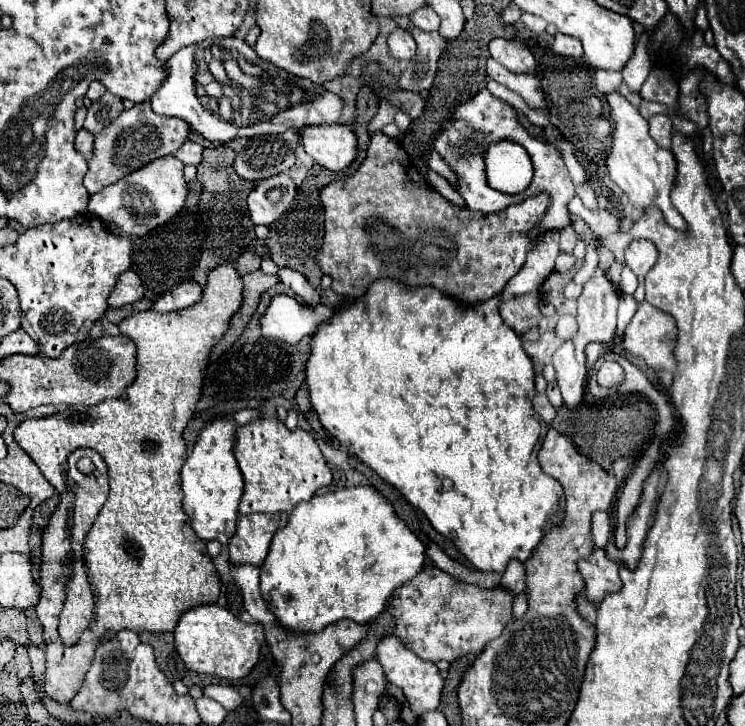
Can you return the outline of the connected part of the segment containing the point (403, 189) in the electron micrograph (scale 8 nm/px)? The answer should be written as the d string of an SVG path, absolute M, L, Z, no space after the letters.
M374 132L370 136L370 144L368 144L368 150L366 150L366 158L362 162L362 166L348 178L340 178L340 180L334 180L330 182L328 186L324 186L320 190L320 200L322 200L322 206L324 206L324 212L326 212L326 220L324 220L324 242L316 254L316 264L320 266L322 274L330 276L332 278L332 290L340 296L346 296L346 298L356 298L356 296L362 296L366 286L370 286L370 282L378 280L378 278L384 278L384 276L394 276L402 282L406 282L408 286L416 286L416 284L432 284L432 286L438 286L438 290L444 290L446 294L458 298L460 302L464 304L476 304L476 302L482 302L482 300L488 300L492 298L494 294L498 294L506 282L518 274L518 270L524 266L526 262L526 256L528 252L532 250L534 246L534 240L530 238L530 230L536 228L536 224L540 222L542 214L548 210L550 206L550 194L534 194L518 204L510 204L508 208L500 210L500 212L494 212L494 214L480 214L480 212L474 212L474 210L466 210L464 206L456 206L452 204L450 200L446 200L444 196L440 196L416 170L412 170L412 162L408 158L408 154L404 152L404 148L400 146L400 142L396 138L390 138L386 136L384 132Z

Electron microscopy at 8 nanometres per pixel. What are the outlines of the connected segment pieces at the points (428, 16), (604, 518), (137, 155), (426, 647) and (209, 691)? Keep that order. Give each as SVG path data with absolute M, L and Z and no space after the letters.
M420 8L420 10L412 12L410 22L412 22L412 26L416 26L420 30L426 30L426 32L438 30L438 26L440 26L438 14L434 10L430 10L430 8Z
M596 512L592 516L592 534L594 534L596 548L606 548L612 536L612 518L608 512Z
M148 102L134 104L134 108L124 110L106 130L96 134L94 140L94 158L88 162L88 172L84 176L84 186L90 194L96 194L104 186L114 184L118 178L138 170L140 166L174 154L190 134L190 124L180 118L168 118L152 112Z
M432 566L398 588L390 598L398 618L392 634L404 638L424 660L454 662L466 654L478 654L490 640L502 634L512 618L512 600L514 594L506 588L478 588Z
M218 684L204 686L204 696L220 702L226 710L236 710L244 702L244 698L232 686L218 686Z

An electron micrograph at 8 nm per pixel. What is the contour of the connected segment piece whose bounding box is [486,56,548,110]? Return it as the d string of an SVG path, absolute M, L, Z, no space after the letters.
M492 56L488 58L486 66L488 66L488 76L492 76L496 82L500 82L506 88L514 90L516 94L520 94L524 98L524 102L528 104L528 108L548 110L548 104L542 94L542 86L540 86L540 80L536 74L512 74L506 68L502 68Z

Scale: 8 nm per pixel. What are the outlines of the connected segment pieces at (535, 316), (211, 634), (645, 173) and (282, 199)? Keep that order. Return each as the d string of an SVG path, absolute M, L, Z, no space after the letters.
M526 294L514 300L506 300L500 304L500 316L516 334L522 336L542 320L538 300L538 294Z
M204 604L180 614L180 620L174 628L174 640L174 646L188 670L220 676L226 680L238 680L254 668L258 662L260 646L266 638L262 624L246 624L218 604Z
M618 92L606 96L604 114L612 120L612 148L606 158L610 178L626 192L630 202L638 210L660 208L668 226L676 230L686 230L686 220L672 206L670 192L676 184L676 158L670 150L660 148L648 134L648 122L640 116L640 112Z
M286 174L262 180L246 198L252 222L270 226L288 210L294 200L294 194L296 186Z

